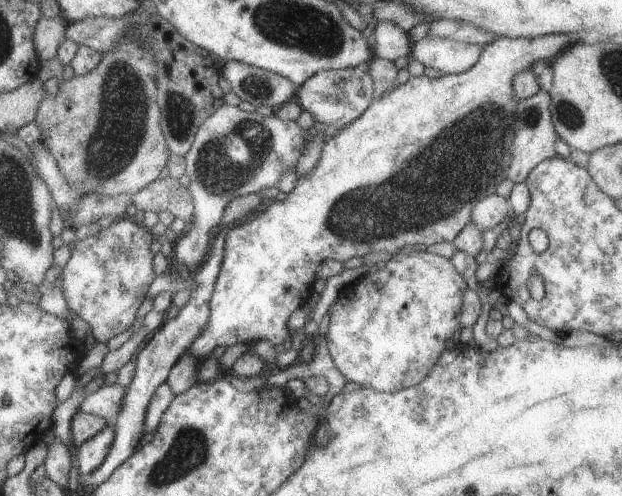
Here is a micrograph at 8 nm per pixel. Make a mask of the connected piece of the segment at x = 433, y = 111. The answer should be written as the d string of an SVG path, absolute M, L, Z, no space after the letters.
M549 34L534 38L506 38L505 36L494 39L483 46L479 59L468 70L458 74L444 74L439 78L427 76L411 76L404 84L395 86L393 90L373 99L368 108L350 124L343 126L327 143L322 145L320 157L315 168L301 179L297 179L295 188L287 194L283 201L267 201L255 213L237 225L223 229L224 248L220 270L214 281L214 291L208 301L210 316L206 328L191 342L189 353L199 362L211 357L215 347L227 347L233 343L244 343L249 346L260 339L269 341L277 348L285 348L291 343L287 319L297 308L301 308L312 292L313 282L316 278L316 269L323 260L337 260L344 263L351 257L362 257L376 252L395 254L401 247L412 245L414 248L426 248L433 243L453 241L458 233L469 222L472 207L483 198L495 194L495 187L500 181L507 181L506 171L512 155L509 153L512 137L514 136L514 119L516 118L516 105L519 101L512 88L512 79L516 73L529 70L535 61L542 60L548 63L559 52L571 43L577 41L576 35Z

